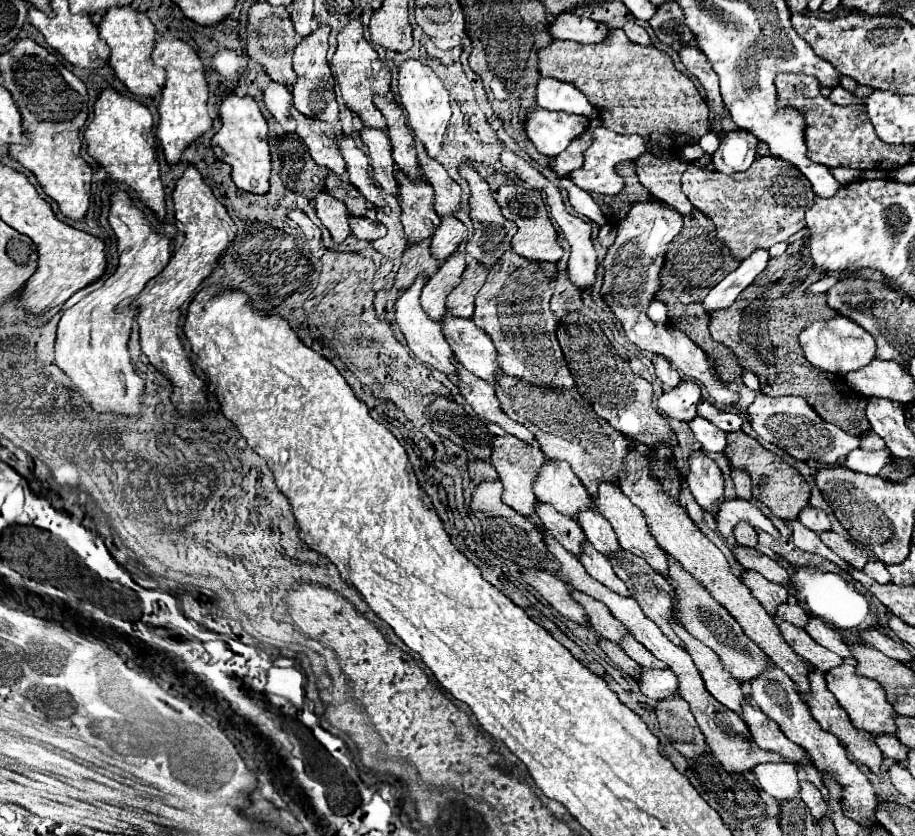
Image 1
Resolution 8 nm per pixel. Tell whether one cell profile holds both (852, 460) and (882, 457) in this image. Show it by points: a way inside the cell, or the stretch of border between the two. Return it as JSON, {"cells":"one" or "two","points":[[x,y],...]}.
{"cells":"one","points":[[867,463]]}

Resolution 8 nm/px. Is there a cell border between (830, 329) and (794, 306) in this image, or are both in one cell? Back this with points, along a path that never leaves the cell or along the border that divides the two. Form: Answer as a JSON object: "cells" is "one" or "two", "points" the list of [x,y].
{"cells":"two","points":[[837,315],[831,320],[822,320],[810,324],[799,335],[799,341],[810,364],[813,364],[820,370],[845,377]]}

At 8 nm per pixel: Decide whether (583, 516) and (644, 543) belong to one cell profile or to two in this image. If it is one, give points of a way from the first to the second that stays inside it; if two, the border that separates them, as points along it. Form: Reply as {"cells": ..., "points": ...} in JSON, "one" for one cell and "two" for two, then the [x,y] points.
{"cells":"two","points":[[592,508],[604,516],[606,520],[610,521],[613,533],[616,533],[618,544],[621,547]]}

